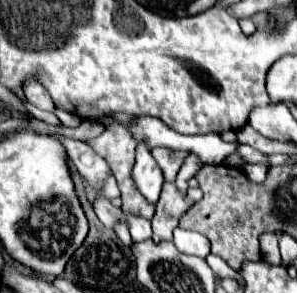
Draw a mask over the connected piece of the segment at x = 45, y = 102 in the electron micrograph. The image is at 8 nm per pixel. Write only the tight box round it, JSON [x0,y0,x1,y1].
[24,79,54,113]

